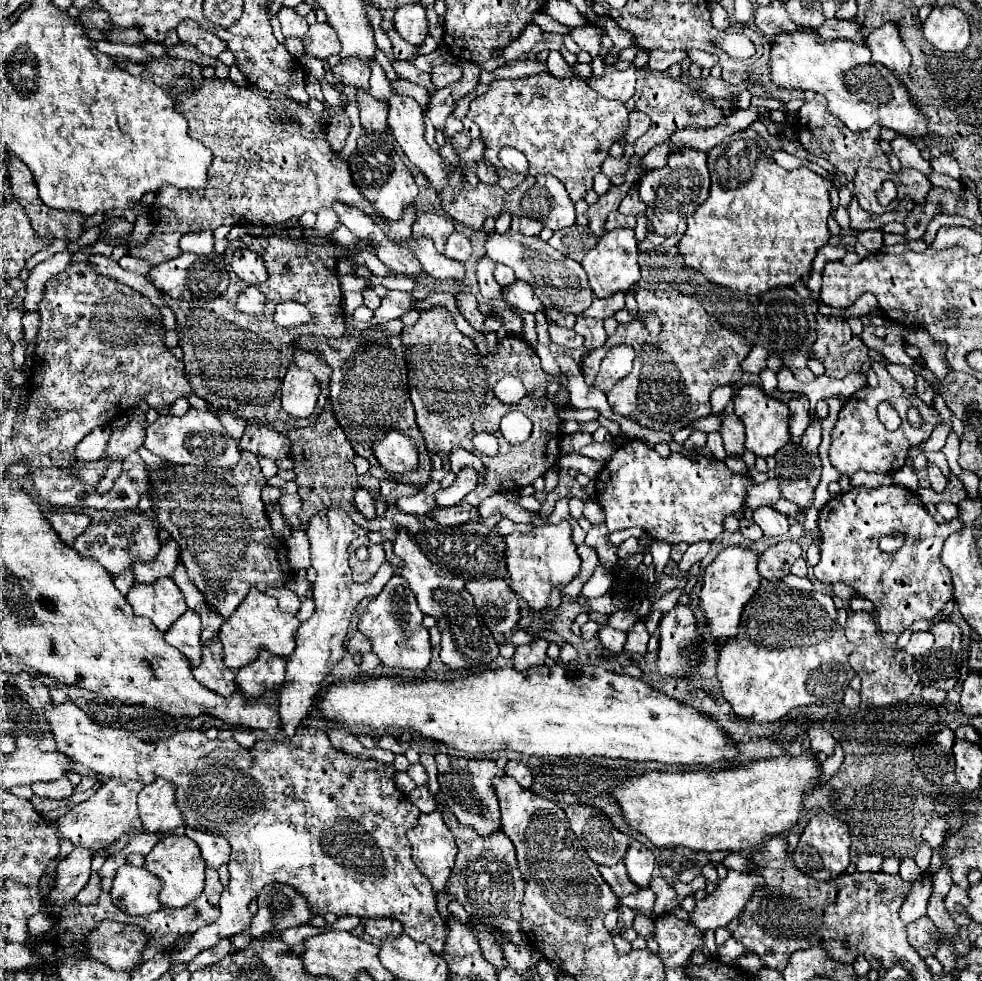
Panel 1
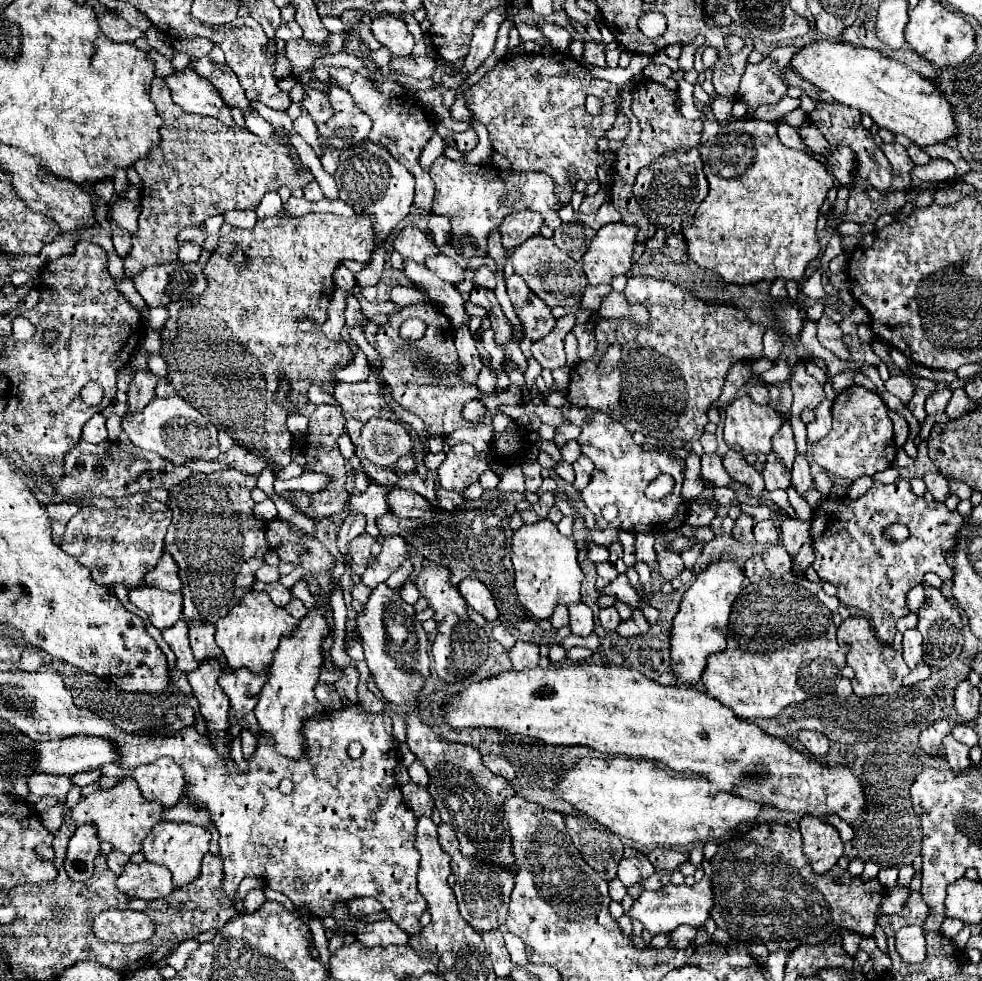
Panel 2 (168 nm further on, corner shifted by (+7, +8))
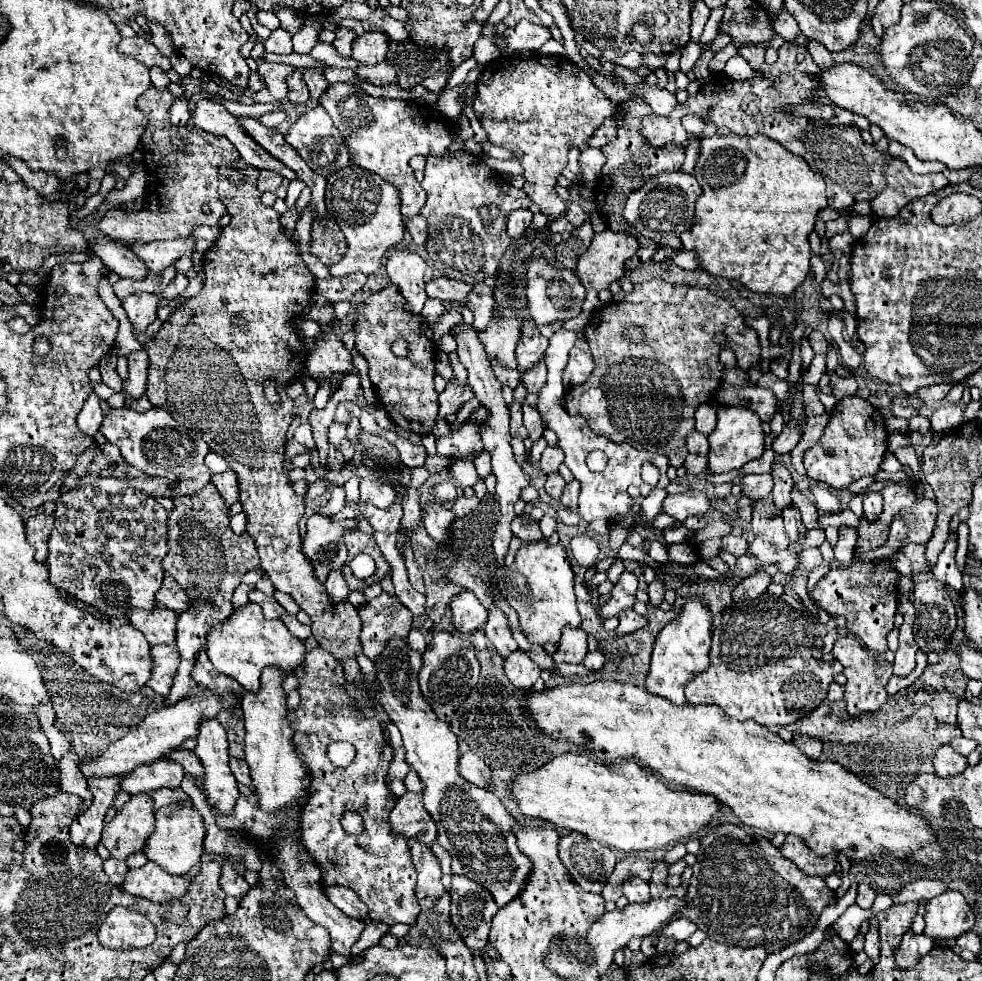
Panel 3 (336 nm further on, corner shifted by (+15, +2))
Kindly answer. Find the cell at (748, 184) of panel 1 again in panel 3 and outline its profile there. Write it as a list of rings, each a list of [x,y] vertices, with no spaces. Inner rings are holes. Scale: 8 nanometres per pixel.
[[[737,133],[703,137],[693,175],[701,183],[703,195],[695,205],[691,231],[681,235],[683,249],[695,251],[699,267],[709,275],[737,279],[751,291],[791,295],[811,269],[809,233],[815,227],[817,211],[827,205],[823,177],[813,173],[803,157],[789,153],[777,141],[765,135],[741,137]]]

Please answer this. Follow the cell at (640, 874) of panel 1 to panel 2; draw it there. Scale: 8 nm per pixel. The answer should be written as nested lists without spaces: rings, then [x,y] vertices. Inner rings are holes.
[[[625,847],[621,863],[619,863],[619,873],[617,873],[617,877],[621,879],[621,883],[625,887],[639,885],[653,873],[655,873],[655,867],[649,863],[649,859],[643,853],[639,853],[631,847]]]

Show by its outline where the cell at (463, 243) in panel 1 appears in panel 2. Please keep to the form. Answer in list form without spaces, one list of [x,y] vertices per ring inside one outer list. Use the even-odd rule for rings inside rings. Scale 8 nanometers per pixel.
[[[431,213],[431,215],[429,215],[429,221],[427,221],[427,229],[429,229],[433,241],[435,241],[439,247],[447,243],[447,235],[449,235],[449,219],[445,219],[443,215]]]

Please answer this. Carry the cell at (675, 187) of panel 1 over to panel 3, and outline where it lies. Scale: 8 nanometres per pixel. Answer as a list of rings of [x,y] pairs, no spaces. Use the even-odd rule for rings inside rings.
[[[681,169],[677,173],[659,173],[657,177],[651,177],[641,189],[637,189],[637,193],[631,193],[627,197],[623,217],[643,237],[653,239],[659,245],[669,245],[673,249],[681,249],[679,235],[683,231],[691,229],[695,201],[699,199],[699,195],[701,195],[701,187],[693,175],[689,175]]]

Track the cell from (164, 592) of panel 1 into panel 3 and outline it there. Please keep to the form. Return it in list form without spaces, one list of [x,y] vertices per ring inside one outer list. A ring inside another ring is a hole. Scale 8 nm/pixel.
[[[153,607],[149,613],[145,613],[143,609],[133,609],[133,613],[129,613],[129,621],[135,629],[139,629],[145,635],[145,639],[151,645],[173,645],[175,641],[177,615],[173,613],[173,609]]]

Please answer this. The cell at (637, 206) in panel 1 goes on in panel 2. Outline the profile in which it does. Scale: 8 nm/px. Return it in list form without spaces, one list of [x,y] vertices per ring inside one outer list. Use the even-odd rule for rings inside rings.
[[[639,81],[633,89],[631,89],[631,113],[639,119],[639,127],[641,127],[641,135],[639,141],[635,145],[621,145],[615,153],[615,163],[613,169],[617,173],[617,183],[621,185],[611,185],[611,203],[615,205],[615,209],[621,213],[621,221],[625,225],[635,225],[639,227],[639,237],[645,239],[647,235],[651,235],[653,231],[649,229],[649,221],[643,217],[631,187],[635,183],[637,173],[653,163],[655,159],[659,159],[661,155],[665,155],[667,151],[691,151],[697,149],[701,145],[701,131],[703,131],[703,121],[689,121],[685,119],[679,109],[675,107],[675,91],[667,89],[663,83],[655,83],[655,81]]]

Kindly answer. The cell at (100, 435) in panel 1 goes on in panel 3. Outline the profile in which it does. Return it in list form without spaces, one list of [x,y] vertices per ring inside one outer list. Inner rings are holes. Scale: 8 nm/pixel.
[[[93,393],[93,395],[85,401],[85,405],[83,405],[83,409],[81,409],[79,417],[77,417],[77,425],[79,425],[79,431],[81,431],[85,437],[93,439],[95,433],[99,431],[101,421],[103,421],[103,413],[101,413],[101,407],[99,407],[99,397]]]

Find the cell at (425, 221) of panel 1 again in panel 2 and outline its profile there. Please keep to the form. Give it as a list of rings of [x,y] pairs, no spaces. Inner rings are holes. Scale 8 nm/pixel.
[[[415,225],[405,227],[393,241],[393,249],[401,253],[403,259],[411,259],[419,265],[425,265],[427,257],[433,257],[439,253],[433,239],[429,239],[427,231],[417,229]]]

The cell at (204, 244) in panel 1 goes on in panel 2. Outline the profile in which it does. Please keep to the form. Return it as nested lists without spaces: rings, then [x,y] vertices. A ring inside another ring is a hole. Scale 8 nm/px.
[[[185,243],[179,247],[179,259],[183,259],[185,263],[195,263],[201,255],[201,247],[195,243]]]

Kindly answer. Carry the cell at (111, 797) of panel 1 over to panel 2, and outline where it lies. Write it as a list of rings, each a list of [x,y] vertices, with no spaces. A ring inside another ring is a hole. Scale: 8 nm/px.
[[[125,777],[119,781],[119,785],[115,785],[111,789],[81,797],[77,801],[77,805],[71,809],[71,815],[77,821],[77,825],[81,825],[81,823],[97,825],[99,837],[103,841],[109,841],[115,849],[123,851],[125,855],[133,855],[133,853],[141,851],[143,839],[149,835],[153,825],[161,821],[161,811],[163,811],[161,803],[147,801],[141,795],[137,783],[133,783],[133,779],[129,779],[129,777]]]

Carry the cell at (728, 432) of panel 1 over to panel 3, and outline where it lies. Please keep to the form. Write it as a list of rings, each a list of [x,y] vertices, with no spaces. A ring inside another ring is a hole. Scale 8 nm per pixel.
[[[773,499],[755,501],[751,507],[753,507],[753,521],[751,521],[753,533],[769,541],[775,549],[787,549],[789,535],[785,533],[785,527],[783,527],[781,509],[773,505]]]

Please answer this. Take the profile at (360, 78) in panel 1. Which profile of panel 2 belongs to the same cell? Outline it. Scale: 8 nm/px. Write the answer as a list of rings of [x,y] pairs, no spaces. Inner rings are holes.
[[[317,67],[311,71],[311,77],[319,79],[325,85],[337,85],[341,89],[347,89],[353,97],[353,103],[371,117],[373,127],[371,127],[371,135],[369,139],[373,139],[373,143],[383,145],[401,165],[407,167],[407,171],[415,177],[417,185],[415,185],[415,207],[421,211],[431,211],[431,201],[433,201],[433,181],[429,177],[427,171],[423,171],[419,167],[419,155],[423,151],[423,147],[429,143],[429,139],[435,135],[435,127],[427,121],[425,109],[417,103],[409,103],[397,97],[385,97],[381,91],[375,91],[373,83],[367,81],[361,75],[355,75],[351,69],[337,69],[337,67]]]

